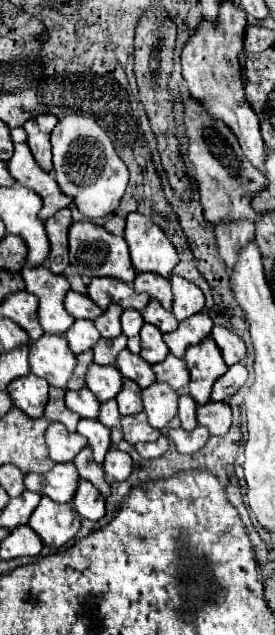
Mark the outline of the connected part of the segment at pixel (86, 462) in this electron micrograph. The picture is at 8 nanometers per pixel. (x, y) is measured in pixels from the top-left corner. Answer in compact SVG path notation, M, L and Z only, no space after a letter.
M85 446L85 448L75 456L73 464L75 464L79 476L81 476L83 480L89 480L89 482L103 494L103 498L107 498L107 496L111 494L111 492L109 492L109 484L107 484L105 478L103 478L103 468L93 462L93 454L91 454L91 448L89 448L89 446Z

